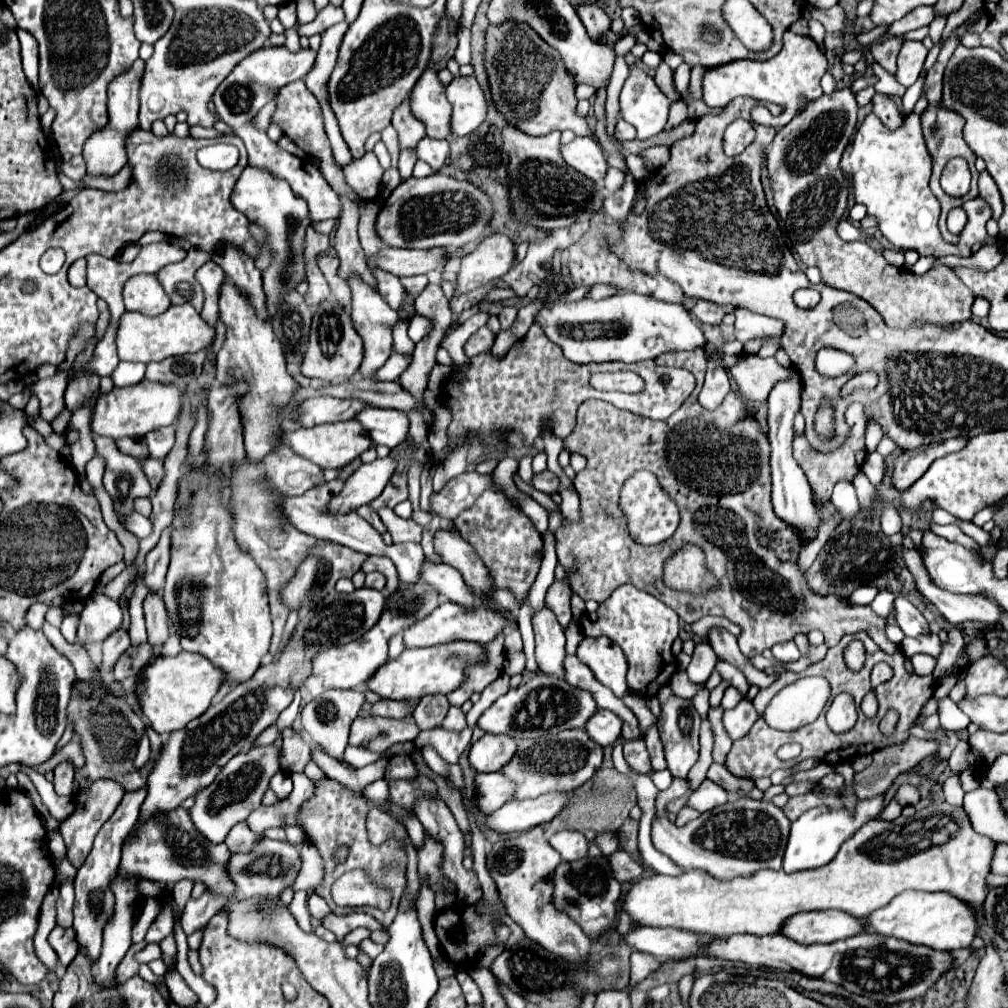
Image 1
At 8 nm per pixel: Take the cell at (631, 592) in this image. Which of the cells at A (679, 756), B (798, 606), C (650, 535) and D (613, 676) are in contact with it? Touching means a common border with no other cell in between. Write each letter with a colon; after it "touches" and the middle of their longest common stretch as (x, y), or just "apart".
A: touches (660, 687)
B: touches (646, 592)
C: apart
D: touches (622, 652)

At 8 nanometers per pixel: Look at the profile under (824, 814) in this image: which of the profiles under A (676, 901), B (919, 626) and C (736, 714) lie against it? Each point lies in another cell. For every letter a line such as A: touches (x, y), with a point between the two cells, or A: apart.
A: touches (834, 855)
B: apart
C: apart

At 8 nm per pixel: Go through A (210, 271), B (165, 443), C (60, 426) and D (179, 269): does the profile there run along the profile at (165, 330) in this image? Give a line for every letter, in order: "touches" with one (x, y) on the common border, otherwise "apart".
A: touches (205, 320)
B: apart
C: apart
D: touches (189, 303)

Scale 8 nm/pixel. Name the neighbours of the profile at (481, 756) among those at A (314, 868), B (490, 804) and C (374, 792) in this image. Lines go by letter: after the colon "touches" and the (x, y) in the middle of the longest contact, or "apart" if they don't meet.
A: apart
B: touches (489, 772)
C: apart

